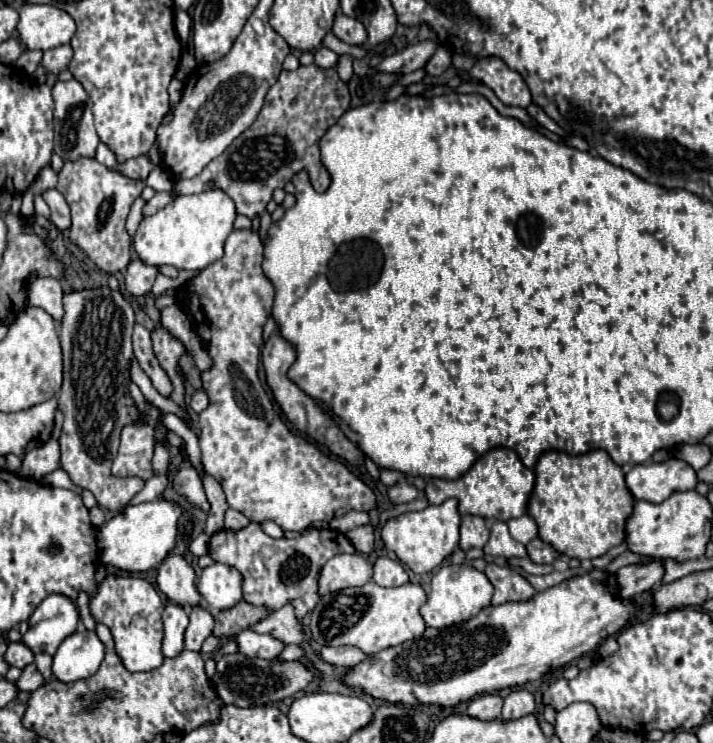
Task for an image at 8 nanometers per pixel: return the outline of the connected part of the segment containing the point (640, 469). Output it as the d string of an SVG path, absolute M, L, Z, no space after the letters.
M676 458L660 464L636 464L626 474L626 486L636 500L664 502L676 490L694 490L696 472L684 460Z

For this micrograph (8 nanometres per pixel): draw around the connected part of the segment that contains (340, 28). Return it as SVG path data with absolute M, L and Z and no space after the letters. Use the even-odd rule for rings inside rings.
M342 12L336 14L332 32L334 32L336 38L340 38L340 40L346 42L346 44L364 44L366 38L368 38L364 26L362 26L358 20L344 16Z

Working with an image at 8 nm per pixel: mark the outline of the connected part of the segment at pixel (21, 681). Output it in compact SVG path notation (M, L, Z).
M28 664L24 670L22 670L22 676L18 678L18 682L16 682L16 688L18 690L28 690L28 692L34 692L36 688L40 688L42 686L42 676L40 676L40 672L36 670L36 666L34 664Z

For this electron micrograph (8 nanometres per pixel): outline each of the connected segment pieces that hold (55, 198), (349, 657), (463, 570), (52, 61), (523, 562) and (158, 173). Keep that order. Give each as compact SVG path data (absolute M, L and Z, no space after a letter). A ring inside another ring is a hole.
M48 190L44 194L44 200L48 202L48 206L52 210L52 216L50 216L52 224L62 232L68 230L68 226L72 226L72 220L70 220L70 210L68 210L64 196L58 190Z
M324 646L318 650L318 658L322 658L324 662L328 662L336 668L352 668L358 662L362 662L366 658L366 654L352 646L338 646L338 648Z
M448 564L442 566L434 576L430 584L430 594L426 604L420 608L420 616L424 618L426 626L430 628L448 628L460 622L466 622L468 618L474 618L482 608L490 606L492 598L492 584L484 576L484 572L476 570L472 564Z
M70 44L46 50L44 58L42 58L42 66L46 70L46 76L50 76L50 74L58 76L62 70L68 68L70 60L72 60L72 48L70 48Z
M512 558L507 560L508 564L512 567L521 567L527 573L532 575L545 575L554 572L554 566L552 564L546 564L546 566L538 566L538 564L533 563L530 558Z
M156 166L156 168L148 174L146 184L152 186L156 192L172 190L172 186L174 186L174 178L172 178L172 174L168 174L168 170L164 170L164 166Z

